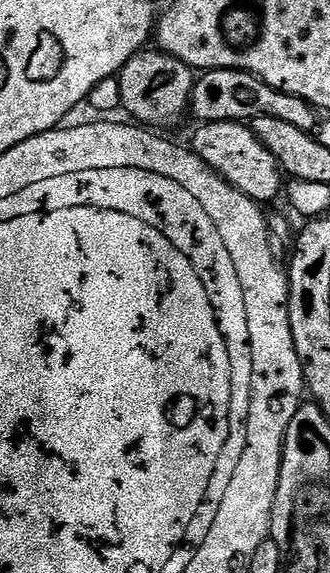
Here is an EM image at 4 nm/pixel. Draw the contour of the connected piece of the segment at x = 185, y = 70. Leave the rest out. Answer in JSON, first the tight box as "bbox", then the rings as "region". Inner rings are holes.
{"bbox":[118,48,194,128],"region":[[[145,48],[134,55],[120,69],[118,75],[122,88],[122,107],[133,114],[137,123],[148,128],[176,126],[189,113],[192,100],[194,71],[173,54],[165,54],[156,48]]]}

